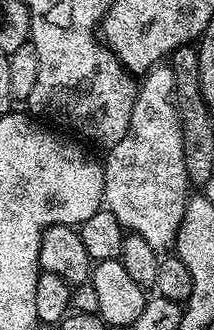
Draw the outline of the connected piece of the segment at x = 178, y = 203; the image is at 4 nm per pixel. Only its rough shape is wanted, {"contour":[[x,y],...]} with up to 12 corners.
{"contour":[[156,66],[106,153],[103,204],[157,250],[189,199],[175,72]]}

